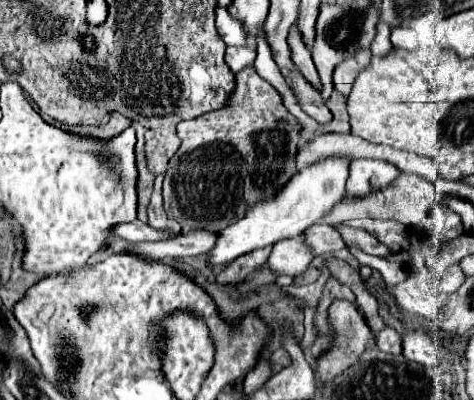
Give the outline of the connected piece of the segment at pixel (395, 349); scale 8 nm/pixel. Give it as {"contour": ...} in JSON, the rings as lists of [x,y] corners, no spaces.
{"contour":[[[382,328],[376,336],[376,344],[382,352],[390,352],[390,354],[400,354],[402,352],[402,340],[398,336],[398,332],[394,328]]]}

